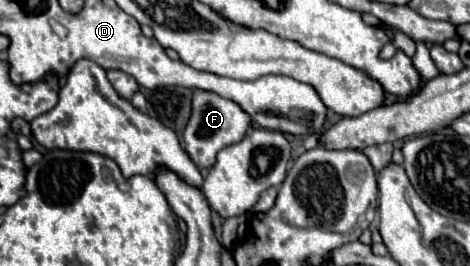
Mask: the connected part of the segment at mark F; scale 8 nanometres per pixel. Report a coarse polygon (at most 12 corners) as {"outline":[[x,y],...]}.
{"outline":[[195,91],[183,149],[209,169],[251,119],[237,103]]}

